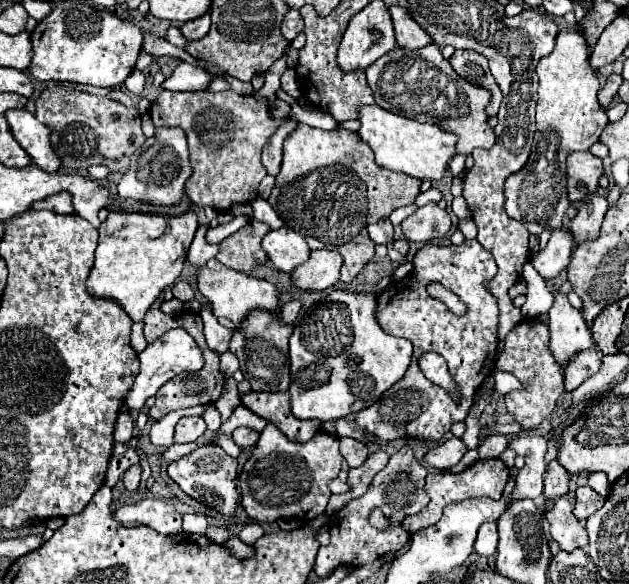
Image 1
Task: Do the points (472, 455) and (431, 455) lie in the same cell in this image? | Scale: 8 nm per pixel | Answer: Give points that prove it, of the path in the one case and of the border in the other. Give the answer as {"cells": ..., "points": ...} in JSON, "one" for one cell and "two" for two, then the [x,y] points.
{"cells":"two","points":[[448,470],[452,466],[458,464],[460,460],[462,460],[463,456],[469,451],[469,449]]}

